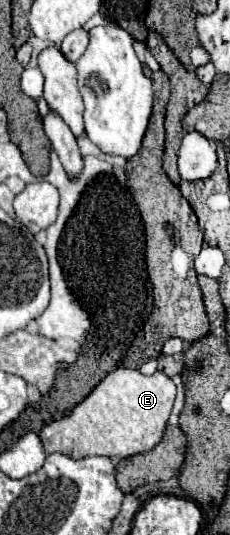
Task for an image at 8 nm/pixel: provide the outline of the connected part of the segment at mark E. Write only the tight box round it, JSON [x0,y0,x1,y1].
[40,367,176,459]

